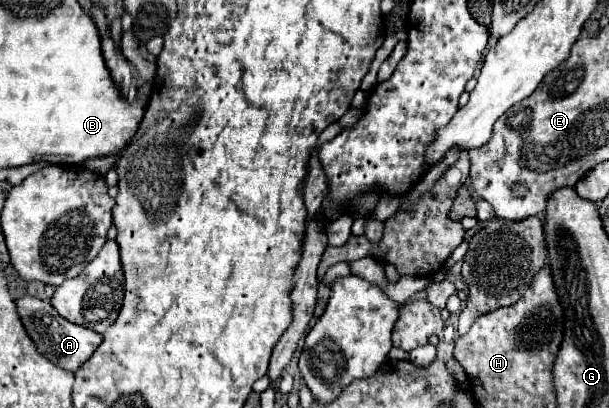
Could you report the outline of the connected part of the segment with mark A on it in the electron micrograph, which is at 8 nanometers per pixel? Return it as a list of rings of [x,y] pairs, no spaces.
[[[25,295],[25,297],[17,299],[17,309],[19,309],[21,321],[23,321],[29,337],[37,345],[39,353],[45,355],[51,363],[55,363],[55,365],[59,365],[59,367],[63,367],[67,371],[75,373],[93,355],[95,347],[99,347],[99,343],[101,343],[99,333],[91,333],[91,329],[87,329],[87,327],[69,323],[59,313],[55,313],[55,309],[53,309],[53,305],[49,301],[41,301],[37,297]]]

